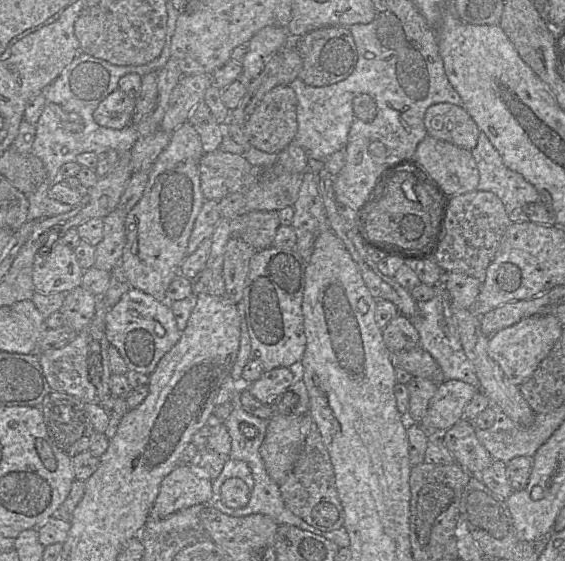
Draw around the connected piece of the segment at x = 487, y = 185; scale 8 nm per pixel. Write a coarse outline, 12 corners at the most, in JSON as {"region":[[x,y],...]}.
{"region":[[484,132],[471,153],[477,190],[495,194],[508,216],[540,202],[536,188],[506,167]]}

